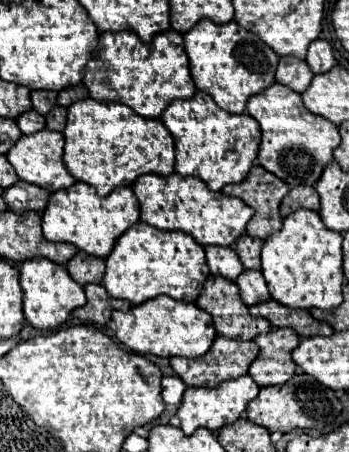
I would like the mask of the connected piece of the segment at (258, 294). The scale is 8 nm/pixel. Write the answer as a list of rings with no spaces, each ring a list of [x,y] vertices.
[[[242,271],[242,275],[236,279],[236,285],[240,287],[242,301],[248,307],[264,303],[266,299],[270,299],[264,275],[260,271]]]

